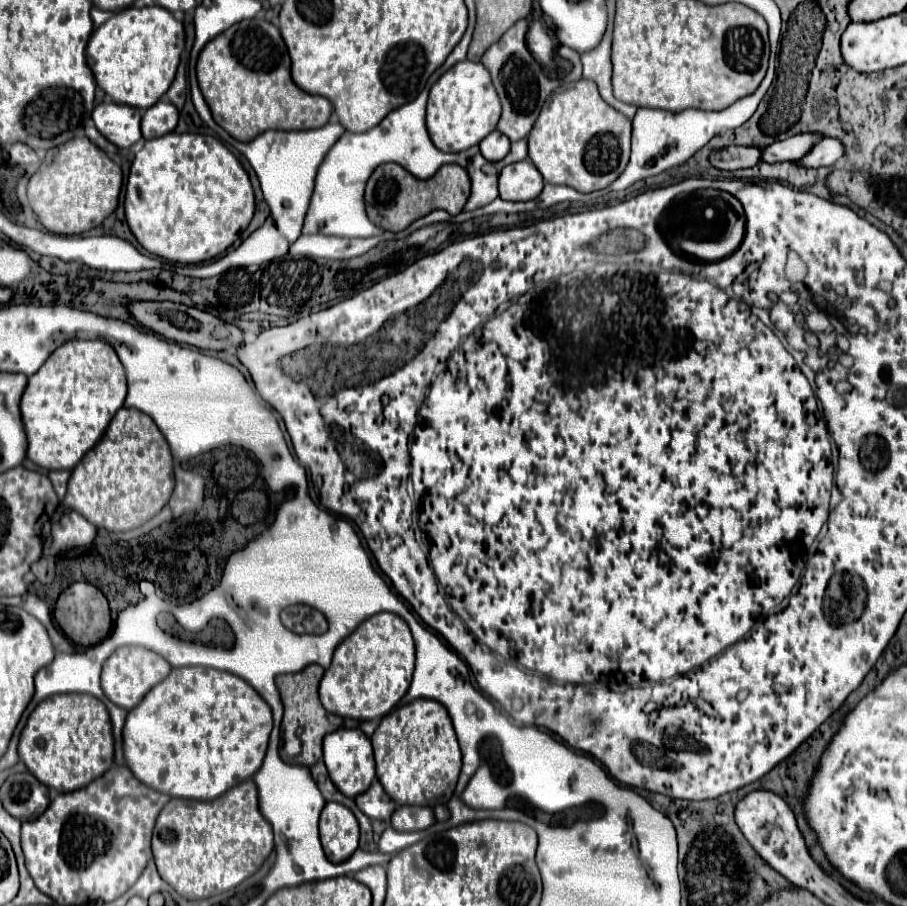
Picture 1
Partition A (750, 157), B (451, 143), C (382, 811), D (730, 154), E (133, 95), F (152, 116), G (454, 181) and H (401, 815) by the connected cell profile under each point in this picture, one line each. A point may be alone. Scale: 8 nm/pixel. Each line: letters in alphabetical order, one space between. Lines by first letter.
A D
B
C
E
F
G
H

